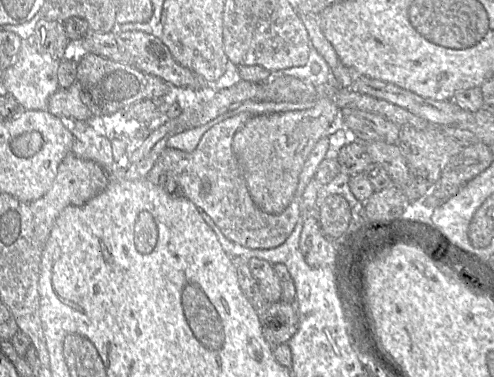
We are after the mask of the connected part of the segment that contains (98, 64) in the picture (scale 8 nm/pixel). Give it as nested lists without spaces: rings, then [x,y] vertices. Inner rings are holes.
[[[92,52],[85,54],[77,63],[76,81],[82,88],[82,100],[94,116],[110,115],[138,101],[163,97],[172,86],[132,64],[114,61]]]

